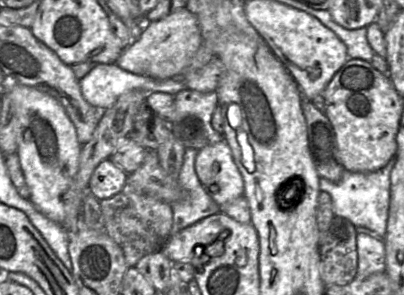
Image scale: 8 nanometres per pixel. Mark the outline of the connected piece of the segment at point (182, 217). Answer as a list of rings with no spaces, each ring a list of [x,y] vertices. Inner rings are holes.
[[[186,148],[178,182],[187,192],[185,201],[171,205],[173,225],[171,235],[184,228],[221,211],[221,207],[205,191],[195,171],[195,158],[199,150]]]

